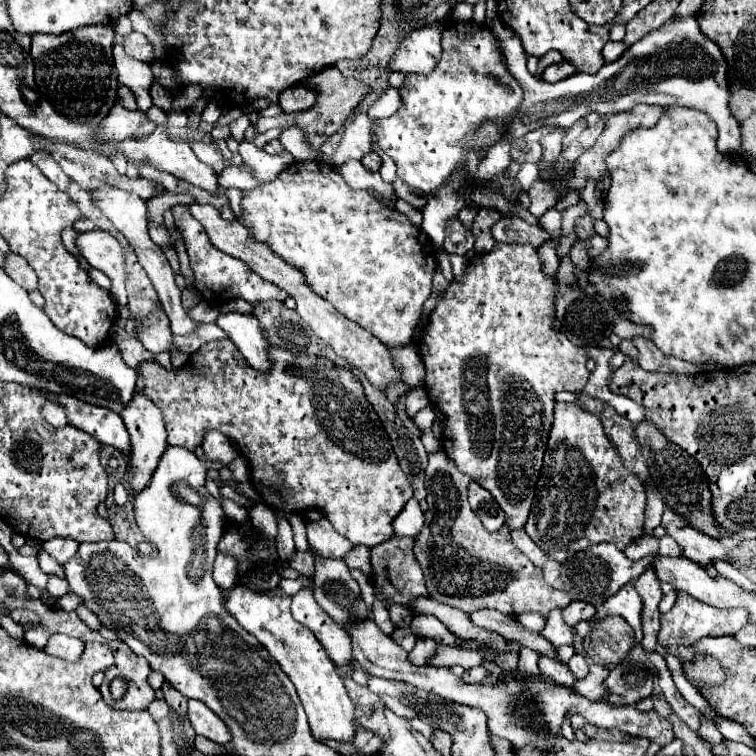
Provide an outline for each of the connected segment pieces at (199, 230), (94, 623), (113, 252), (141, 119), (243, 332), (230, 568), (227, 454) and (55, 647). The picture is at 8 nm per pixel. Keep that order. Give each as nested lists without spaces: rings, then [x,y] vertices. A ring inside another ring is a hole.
[[[175,205],[173,207],[173,217],[175,217],[175,225],[179,227],[179,231],[183,233],[185,239],[185,249],[189,255],[189,263],[191,269],[195,273],[195,285],[197,291],[201,293],[201,297],[207,303],[219,303],[225,299],[245,299],[251,305],[269,301],[269,299],[277,299],[277,301],[285,301],[287,293],[283,289],[279,289],[277,285],[273,285],[271,281],[265,281],[263,277],[259,277],[253,269],[249,269],[245,265],[245,261],[235,259],[231,255],[225,255],[223,251],[215,249],[215,245],[209,241],[205,229],[201,227],[199,221],[195,221],[191,217],[191,213],[187,211],[187,205]]]
[[[79,605],[79,607],[75,609],[75,613],[81,617],[81,621],[83,621],[87,627],[91,627],[91,629],[101,629],[101,623],[97,621],[97,617],[95,617],[87,607]]]
[[[95,229],[89,233],[79,233],[77,247],[81,255],[89,261],[91,267],[103,271],[111,279],[111,297],[115,299],[117,307],[127,305],[127,291],[125,291],[125,253],[121,243],[107,231]]]
[[[115,105],[109,115],[101,121],[101,137],[105,137],[105,141],[121,141],[125,137],[135,135],[137,129],[145,123],[149,123],[147,113],[127,111]]]
[[[225,313],[219,315],[217,325],[223,329],[223,321],[229,321],[225,325],[225,331],[229,339],[235,343],[235,347],[241,351],[245,361],[259,373],[271,371],[269,361],[269,341],[265,339],[259,319],[255,315],[241,315],[241,313]]]
[[[217,553],[215,563],[213,563],[213,579],[225,591],[235,587],[235,583],[237,583],[237,563],[233,561],[233,557],[225,557],[225,555]]]
[[[207,431],[205,437],[203,437],[203,451],[205,451],[205,457],[209,461],[221,461],[223,466],[227,466],[227,463],[237,457],[237,453],[233,451],[231,447],[231,441],[229,437],[225,437],[223,433],[219,431]]]
[[[51,635],[49,643],[45,645],[45,651],[57,657],[63,657],[67,661],[75,661],[83,653],[83,643],[67,635]]]

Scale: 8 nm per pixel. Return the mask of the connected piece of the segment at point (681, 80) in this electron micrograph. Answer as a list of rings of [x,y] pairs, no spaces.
[[[689,17],[685,21],[673,21],[655,33],[645,35],[641,41],[633,43],[615,63],[603,65],[595,75],[575,73],[559,83],[545,83],[535,79],[527,71],[527,55],[519,37],[499,19],[491,27],[501,41],[501,51],[505,53],[505,63],[509,71],[519,81],[523,89],[523,101],[513,115],[513,121],[505,131],[499,131],[493,123],[485,123],[479,129],[481,137],[487,137],[485,147],[497,141],[523,137],[525,133],[539,127],[563,127],[569,129],[575,121],[587,117],[589,113],[599,113],[601,117],[629,111],[633,105],[661,105],[661,107],[685,107],[705,113],[717,125],[717,151],[721,155],[737,155],[741,145],[741,131],[735,117],[727,109],[729,87],[727,87],[727,65],[721,51],[713,41],[701,35],[697,19]]]

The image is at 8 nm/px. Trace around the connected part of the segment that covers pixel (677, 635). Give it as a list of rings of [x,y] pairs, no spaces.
[[[677,591],[677,601],[675,601],[673,609],[669,613],[661,615],[659,645],[663,645],[663,647],[675,647],[675,645],[693,647],[703,637],[735,635],[747,623],[749,623],[749,613],[745,609],[717,609],[717,607],[697,601],[695,597],[689,597],[683,591]]]

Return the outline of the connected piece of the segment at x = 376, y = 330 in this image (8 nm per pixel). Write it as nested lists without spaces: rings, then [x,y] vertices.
[[[323,161],[289,165],[277,181],[243,193],[241,209],[243,215],[239,221],[251,229],[253,237],[269,245],[283,261],[303,271],[305,283],[341,315],[359,323],[387,349],[403,349],[409,345],[421,319],[423,303],[433,289],[431,281],[437,267],[437,251],[429,237],[403,213],[383,205],[379,199],[367,195],[367,191],[351,191],[335,167]]]

